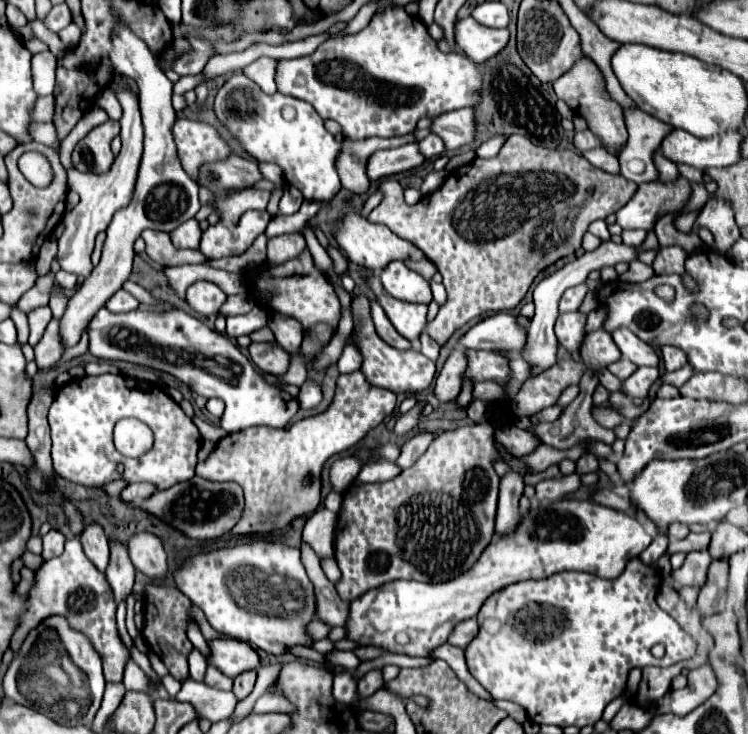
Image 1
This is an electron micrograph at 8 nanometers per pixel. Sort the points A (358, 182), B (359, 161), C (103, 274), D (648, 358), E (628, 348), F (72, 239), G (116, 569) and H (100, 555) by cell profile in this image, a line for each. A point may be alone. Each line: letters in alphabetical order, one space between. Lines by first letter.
A B
C
D E
F
G
H

